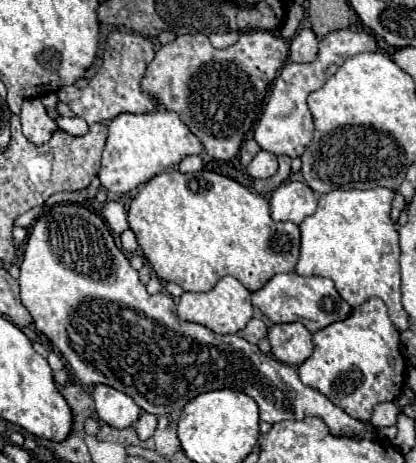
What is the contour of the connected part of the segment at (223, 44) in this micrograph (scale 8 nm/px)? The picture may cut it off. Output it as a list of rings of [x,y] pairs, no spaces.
[[[238,32],[214,33],[208,38],[214,48],[224,49],[232,46],[232,44],[238,40]]]

